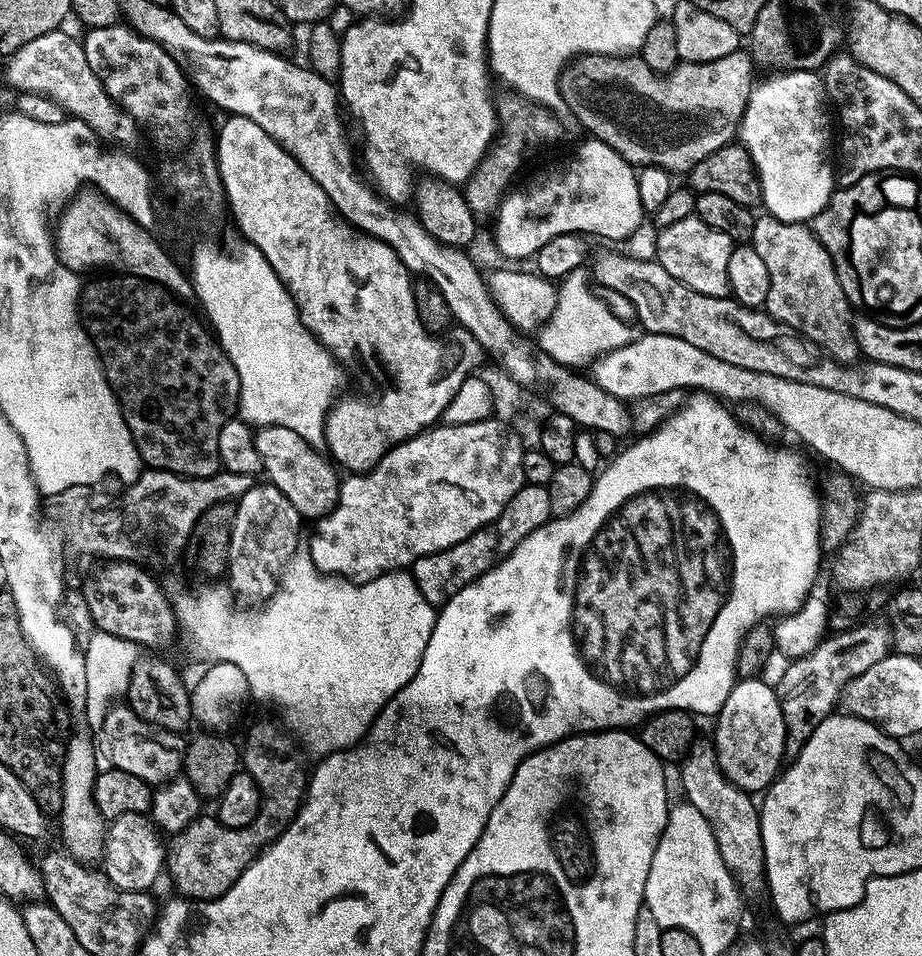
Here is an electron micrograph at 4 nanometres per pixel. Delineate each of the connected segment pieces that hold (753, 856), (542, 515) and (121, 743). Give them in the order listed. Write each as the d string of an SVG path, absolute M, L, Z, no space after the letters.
M711 739L700 740L688 749L680 768L680 784L684 787L683 799L695 806L698 814L710 822L714 838L726 866L736 877L741 889L761 887L764 875L763 844L760 841L760 814L753 797L731 784L720 769L716 746Z
M525 484L518 490L518 494L514 494L514 498L510 498L506 510L502 510L502 514L494 523L479 528L474 534L470 534L470 538L446 550L414 561L410 566L414 582L432 605L442 606L447 600L454 598L458 590L470 586L490 569L501 564L527 536L534 534L534 530L538 530L551 519L553 515L547 487L543 484Z
M127 703L111 705L102 721L104 744L108 747L108 761L111 767L126 770L134 778L142 778L150 786L167 784L175 779L184 767L186 740L183 735L168 732L143 720Z

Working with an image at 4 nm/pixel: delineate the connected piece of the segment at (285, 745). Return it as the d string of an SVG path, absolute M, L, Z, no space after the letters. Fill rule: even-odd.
M260 720L249 730L242 743L243 767L254 770L258 777L262 801L260 813L252 819L250 826L227 828L215 818L197 818L183 831L175 833L173 840L176 841L172 846L170 844L170 866L172 862L172 880L181 897L198 901L213 900L226 894L226 890L238 882L242 870L246 870L246 866L250 866L250 862L254 862L271 841L280 837L288 823L296 817L310 776L306 768L304 772L301 745L292 741L293 733L289 732L283 732L268 720Z

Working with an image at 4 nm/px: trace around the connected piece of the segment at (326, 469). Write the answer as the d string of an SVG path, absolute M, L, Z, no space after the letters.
M265 424L255 429L254 437L258 458L262 458L263 475L267 483L282 490L282 494L290 498L290 506L294 506L294 510L298 510L301 517L327 516L336 504L337 494L340 491L341 477L336 476L337 469L327 459L324 461L308 445L311 443L305 437L294 434L294 430L286 430L286 426Z

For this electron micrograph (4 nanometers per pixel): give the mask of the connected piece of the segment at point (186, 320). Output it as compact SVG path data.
M119 274L105 276L108 276L105 280L96 280L93 284L85 283L83 285L80 293L80 314L84 328L88 331L88 337L94 342L96 353L100 355L100 360L104 363L104 373L110 382L116 401L120 404L124 421L130 430L133 442L136 444L141 461L149 469L173 472L176 476L187 476L190 480L210 478L215 472L221 471L220 455L218 454L218 434L222 434L222 426L226 426L226 422L233 419L240 402L238 370L234 370L230 358L210 335L209 329L203 323L200 325L188 313L189 309L181 304L175 296L170 295L165 288L137 276L122 276Z

